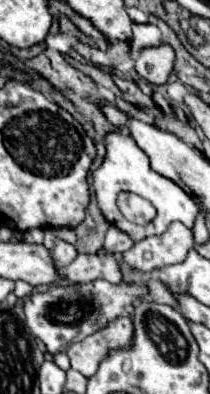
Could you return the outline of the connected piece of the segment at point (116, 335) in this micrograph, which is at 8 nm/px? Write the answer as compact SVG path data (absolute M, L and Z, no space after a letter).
M121 316L117 320L111 320L101 330L93 332L85 340L73 344L67 350L67 356L71 360L71 368L79 370L85 377L90 378L97 372L99 362L113 350L123 348L131 342L133 326L127 316Z

